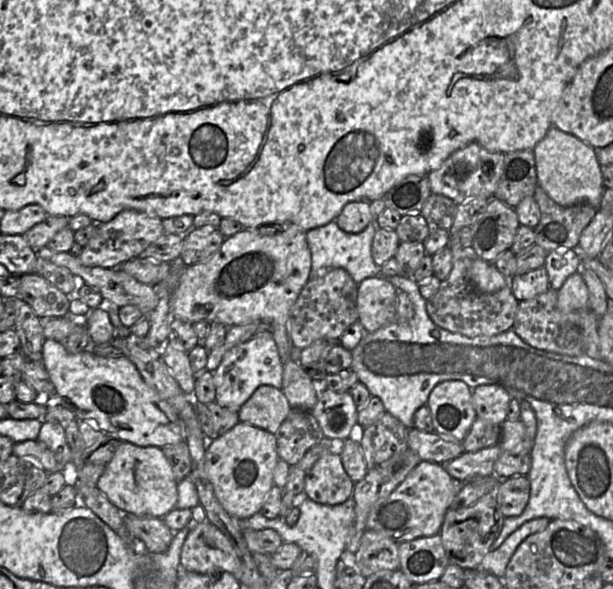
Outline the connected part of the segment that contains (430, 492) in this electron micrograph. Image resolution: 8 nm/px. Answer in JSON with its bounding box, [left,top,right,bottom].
[367,461,459,543]

